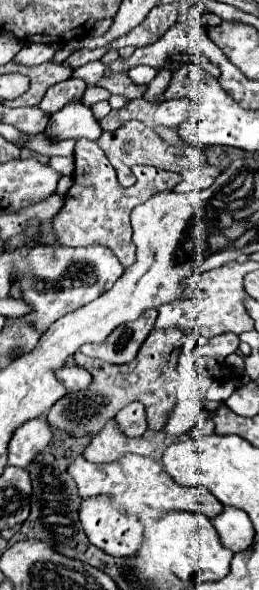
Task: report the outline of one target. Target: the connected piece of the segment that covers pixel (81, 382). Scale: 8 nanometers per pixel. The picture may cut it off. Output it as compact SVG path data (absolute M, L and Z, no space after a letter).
M63 367L55 375L67 391L85 391L91 385L91 375L83 367Z

